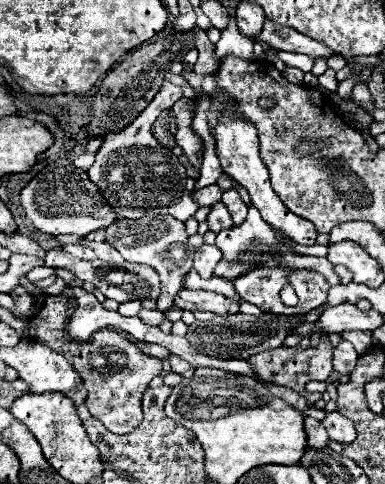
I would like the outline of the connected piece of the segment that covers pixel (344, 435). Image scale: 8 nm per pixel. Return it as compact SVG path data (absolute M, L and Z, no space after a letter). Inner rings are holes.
M329 412L327 418L321 422L323 428L329 432L329 438L341 444L351 444L355 440L355 426L349 418L339 412Z

